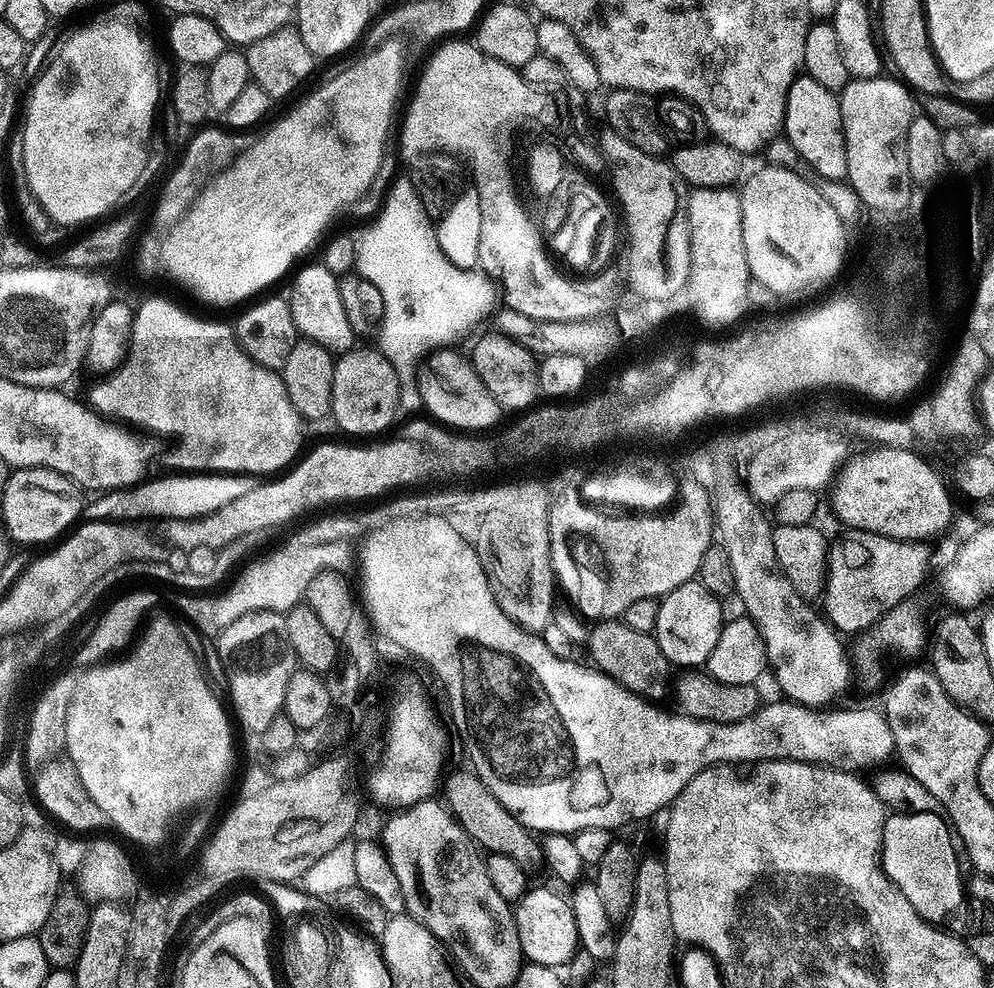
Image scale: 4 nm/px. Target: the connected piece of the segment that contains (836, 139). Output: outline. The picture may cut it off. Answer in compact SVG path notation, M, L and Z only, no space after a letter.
M806 74L797 75L786 98L782 132L793 144L800 160L808 163L819 179L843 181L847 177L844 127L837 93L826 90Z

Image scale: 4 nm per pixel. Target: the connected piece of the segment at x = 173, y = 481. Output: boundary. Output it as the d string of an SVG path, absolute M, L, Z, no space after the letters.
M182 472L179 474L172 474L176 476L164 476L162 478L145 479L138 485L133 485L128 489L109 489L100 496L94 499L84 510L82 516L87 520L112 520L116 522L122 521L136 521L143 519L190 519L200 516L206 516L214 511L226 506L229 502L234 502L235 499L245 495L251 490L257 488L259 479L252 474L247 473L213 473L213 472L199 472L189 473Z

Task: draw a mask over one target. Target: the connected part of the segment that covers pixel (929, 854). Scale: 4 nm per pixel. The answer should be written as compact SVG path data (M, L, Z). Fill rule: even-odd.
M898 812L884 821L881 864L920 917L941 923L962 902L962 869L957 865L954 834L943 815Z

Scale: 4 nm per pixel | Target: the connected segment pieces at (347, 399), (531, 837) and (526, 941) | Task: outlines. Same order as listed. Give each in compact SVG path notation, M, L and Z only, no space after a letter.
M354 346L348 352L339 353L335 362L331 419L336 419L337 426L352 436L372 438L375 432L386 431L400 408L400 383L398 374L394 374L394 366L390 366L376 346Z
M465 770L465 772L456 773L449 780L447 777L442 796L448 811L462 825L465 834L485 853L506 854L506 858L514 858L514 862L518 862L518 866L522 866L529 874L535 874L540 867L542 869L545 867L546 861L541 841L537 839L532 829L518 822L518 818L514 818L514 814L506 810L506 806L502 806L502 802L498 802L494 794L490 794L488 787L480 781L480 777L475 772Z
M529 887L520 900L514 905L516 929L520 949L524 951L525 961L529 964L541 964L551 968L563 969L563 964L568 964L575 958L580 948L578 926L574 926L574 914L571 903L564 900L552 888Z

